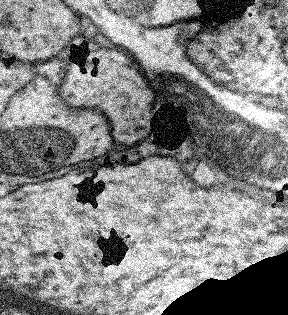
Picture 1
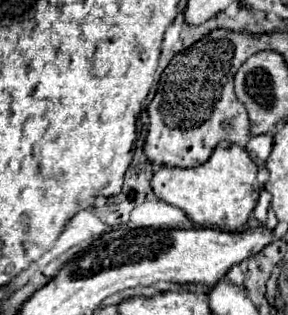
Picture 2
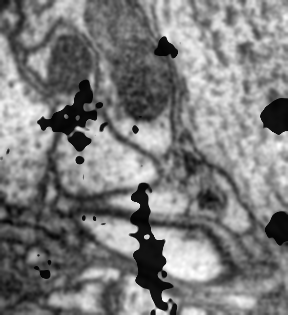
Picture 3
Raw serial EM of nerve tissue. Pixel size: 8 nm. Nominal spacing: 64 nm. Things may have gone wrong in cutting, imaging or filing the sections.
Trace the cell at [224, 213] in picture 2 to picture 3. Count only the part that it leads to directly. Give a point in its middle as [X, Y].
[92, 163]

